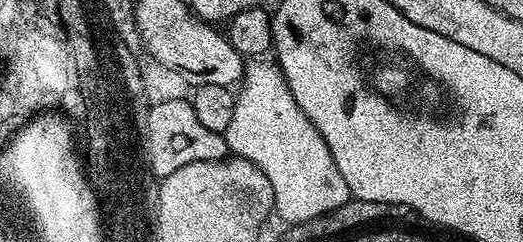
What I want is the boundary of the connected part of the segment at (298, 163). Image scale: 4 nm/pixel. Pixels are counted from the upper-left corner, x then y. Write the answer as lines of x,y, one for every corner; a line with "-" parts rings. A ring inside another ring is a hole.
252,61
245,66
244,77
236,95
234,117
230,117
230,125
226,125
222,134
229,152
235,158
258,165
266,181
270,181
270,189
274,193
275,218
280,218
284,225
305,223
328,215
348,202
350,198
348,186
346,181
342,181
342,173
338,173
338,165
334,165
334,157
330,157
326,141
294,101
279,66
272,61
264,62
268,61

